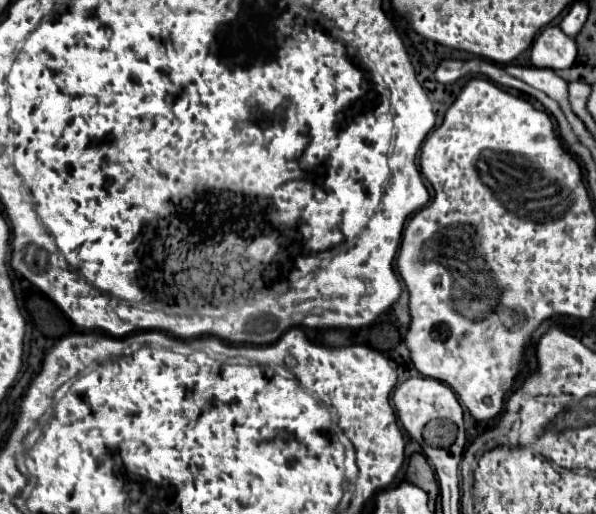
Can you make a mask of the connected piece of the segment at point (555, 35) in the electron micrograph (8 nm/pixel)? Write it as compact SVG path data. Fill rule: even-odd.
M545 27L541 35L533 41L531 63L535 67L547 69L569 69L577 59L577 43L567 37L561 27Z

